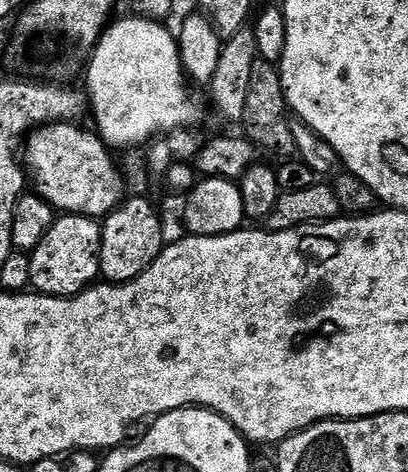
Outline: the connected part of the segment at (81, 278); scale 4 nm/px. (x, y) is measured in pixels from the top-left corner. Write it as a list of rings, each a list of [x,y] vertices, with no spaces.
[[[60,214],[49,233],[45,233],[41,245],[30,252],[31,287],[40,295],[52,295],[58,299],[80,295],[100,278],[102,240],[103,228],[92,216]]]

